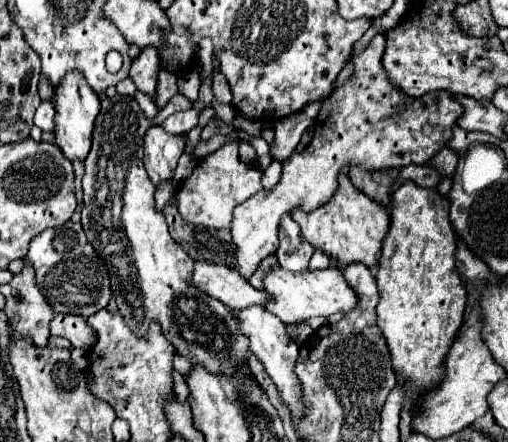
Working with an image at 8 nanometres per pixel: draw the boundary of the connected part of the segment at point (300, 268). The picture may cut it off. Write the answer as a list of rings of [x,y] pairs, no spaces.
[[[284,215],[280,223],[280,247],[276,251],[280,267],[294,273],[304,273],[308,269],[312,253],[314,249],[300,239],[298,225],[290,215]]]

